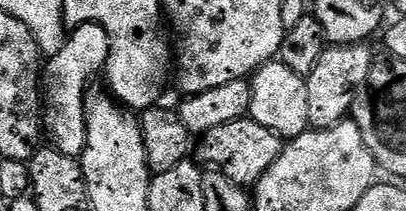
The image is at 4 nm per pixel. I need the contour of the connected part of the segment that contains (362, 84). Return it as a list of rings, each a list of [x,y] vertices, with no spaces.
[[[365,44],[326,47],[315,70],[311,70],[311,74],[305,81],[310,129],[333,128],[352,113],[358,96],[369,85],[374,59],[375,53]]]

